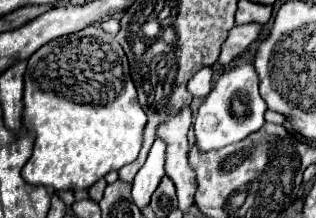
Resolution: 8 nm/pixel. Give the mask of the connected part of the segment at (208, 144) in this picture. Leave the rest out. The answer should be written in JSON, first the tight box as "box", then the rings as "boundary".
{"box":[194,63,266,151],"boundary":[[[240,63],[232,67],[214,83],[210,95],[204,99],[204,103],[198,109],[194,121],[194,135],[198,149],[202,151],[222,149],[230,143],[246,139],[250,133],[258,131],[264,125],[264,111],[266,103],[258,93],[258,75],[254,71],[254,65]]]}

